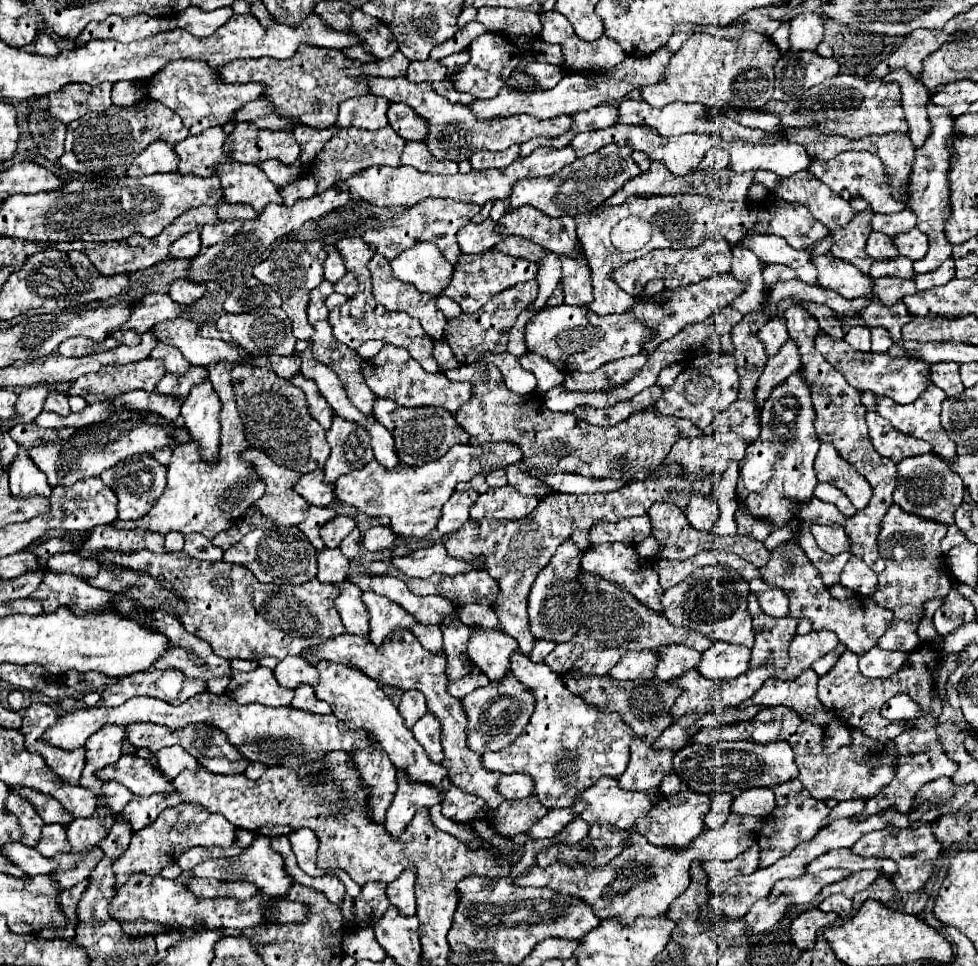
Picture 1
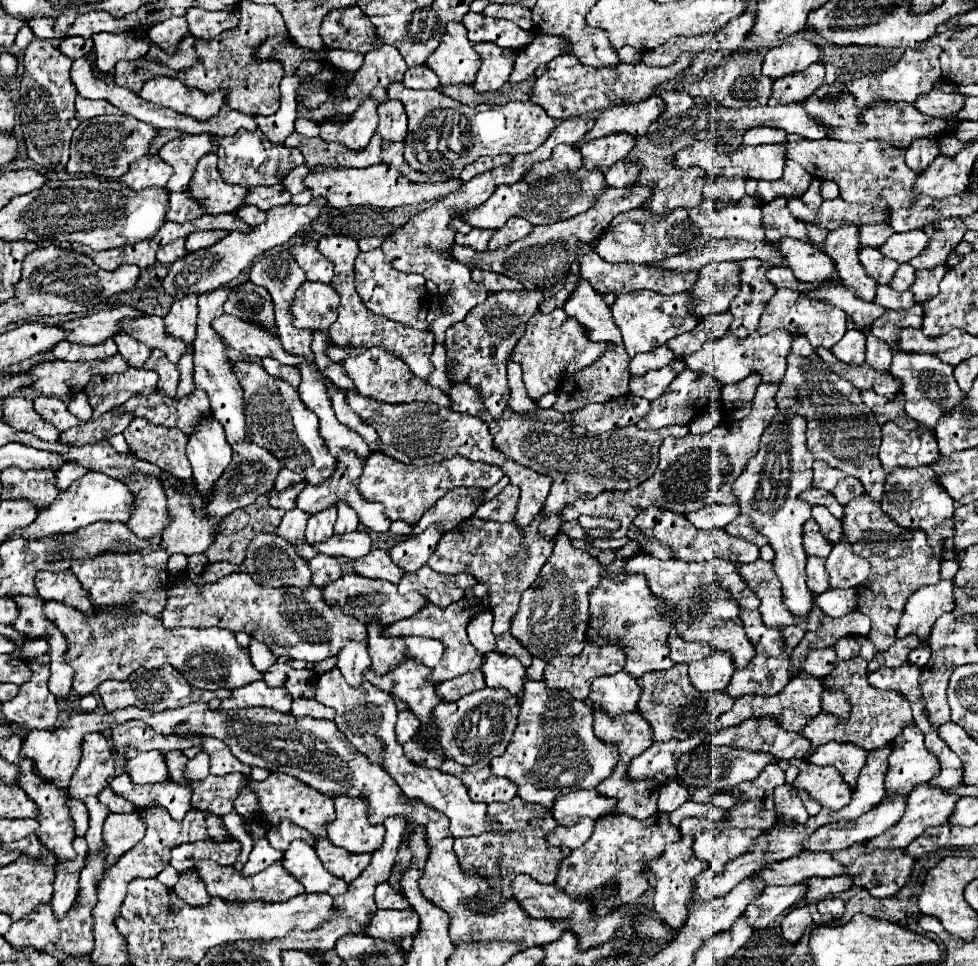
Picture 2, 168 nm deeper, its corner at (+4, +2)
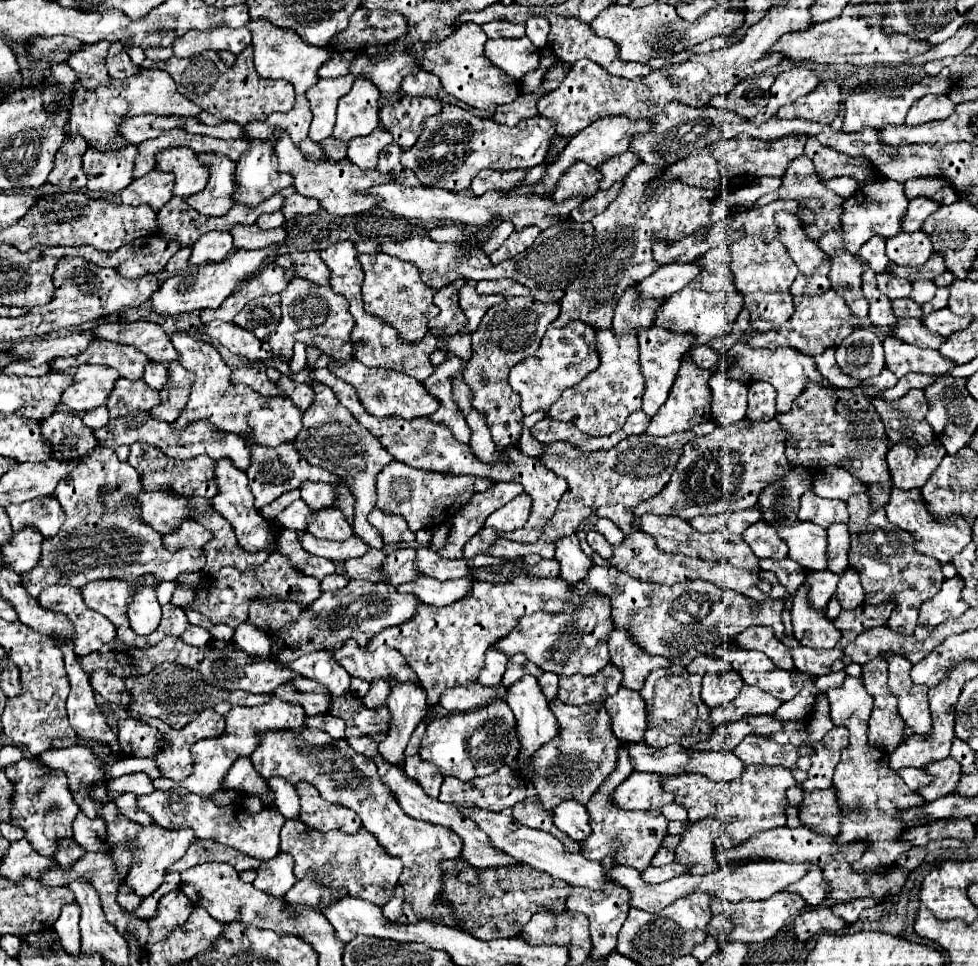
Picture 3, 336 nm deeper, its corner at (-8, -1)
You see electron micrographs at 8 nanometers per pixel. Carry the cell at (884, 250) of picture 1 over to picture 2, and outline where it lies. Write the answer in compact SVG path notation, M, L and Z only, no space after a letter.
M879 248L859 250L859 260L861 260L863 268L867 270L867 274L873 276L879 284L889 284L891 276L899 268L899 264L895 260L889 260L887 256L883 256Z

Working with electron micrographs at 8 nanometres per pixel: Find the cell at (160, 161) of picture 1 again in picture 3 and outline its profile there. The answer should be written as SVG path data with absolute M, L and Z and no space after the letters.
M153 169L121 191L121 203L135 207L149 205L157 213L173 197L173 185L175 179L171 173L161 173Z

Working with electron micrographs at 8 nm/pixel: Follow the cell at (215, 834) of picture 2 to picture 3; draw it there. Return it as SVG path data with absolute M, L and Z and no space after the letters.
M153 791L151 795L143 795L137 799L139 807L147 811L157 825L163 829L193 829L197 839L213 839L223 845L229 845L249 857L255 859L273 859L279 853L279 831L285 823L285 817L279 811L263 809L259 813L247 813L243 805L217 805L209 797L199 797L193 793L187 793L185 797L179 797L175 803L171 799L171 791Z

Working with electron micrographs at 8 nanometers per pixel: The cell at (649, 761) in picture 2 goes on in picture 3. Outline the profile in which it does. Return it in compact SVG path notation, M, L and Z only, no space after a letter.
M633 773L617 787L613 803L627 811L661 809L673 801L673 795L661 789L661 779L663 777L657 773Z

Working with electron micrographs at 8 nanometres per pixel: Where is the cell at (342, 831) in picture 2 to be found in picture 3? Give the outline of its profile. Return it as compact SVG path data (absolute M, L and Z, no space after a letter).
M287 821L281 829L281 851L289 853L295 859L295 877L303 879L307 873L315 875L317 883L329 889L347 889L347 895L367 899L383 907L397 885L397 877L401 875L401 861L391 857L377 839L361 829L357 835L347 833L321 833L317 829L305 827L303 821Z

